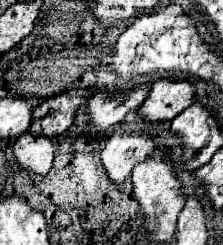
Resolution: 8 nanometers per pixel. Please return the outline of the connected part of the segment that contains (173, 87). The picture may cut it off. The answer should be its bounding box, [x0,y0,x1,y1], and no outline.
[140,77,196,123]

